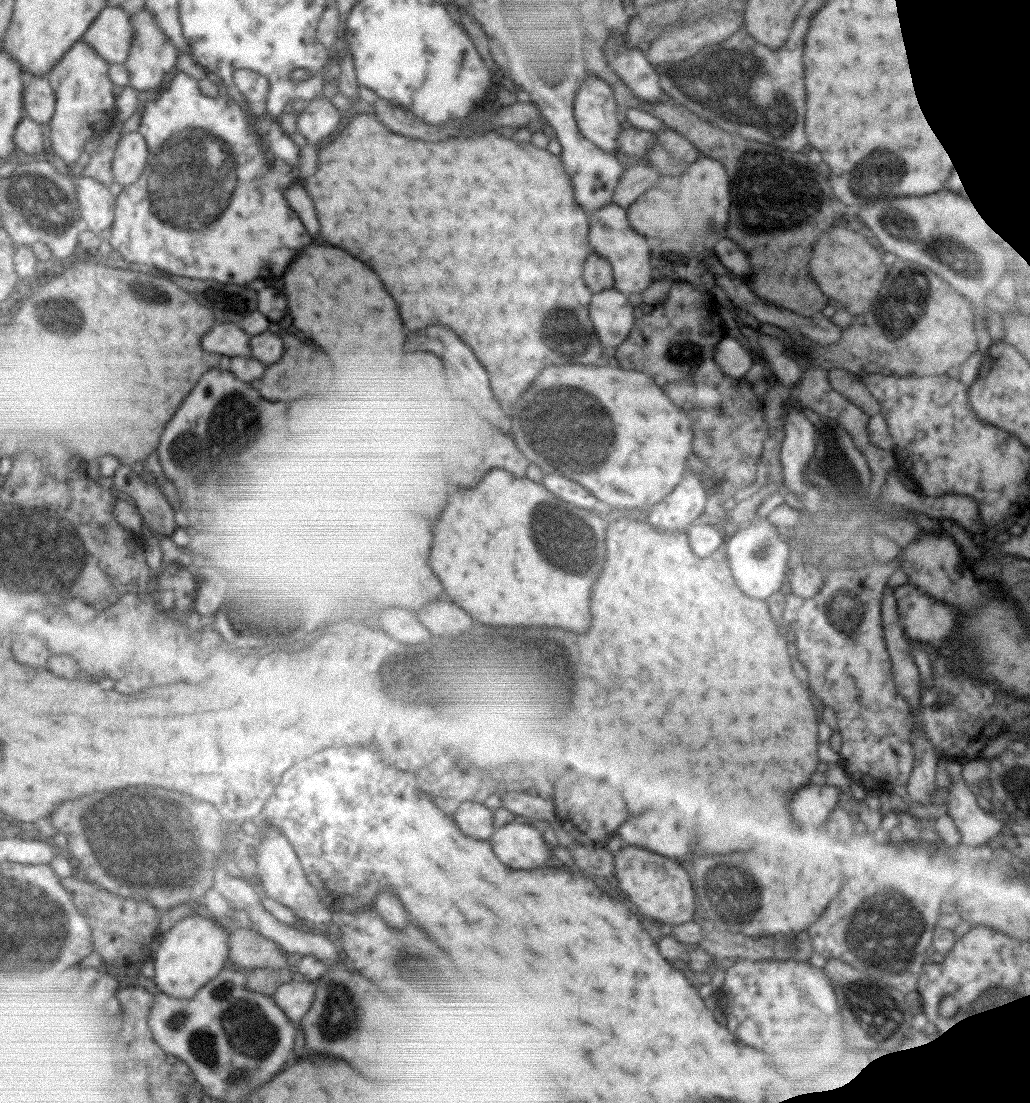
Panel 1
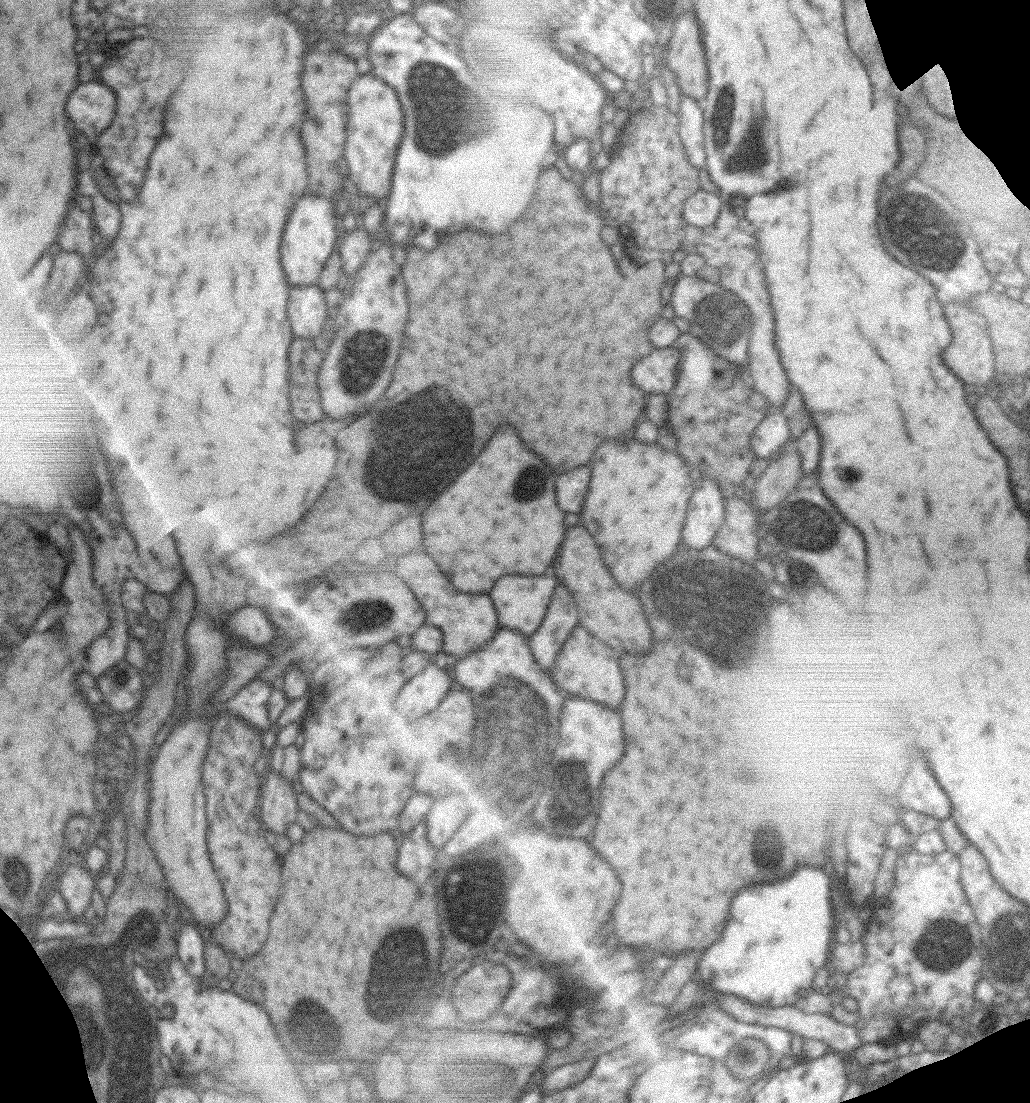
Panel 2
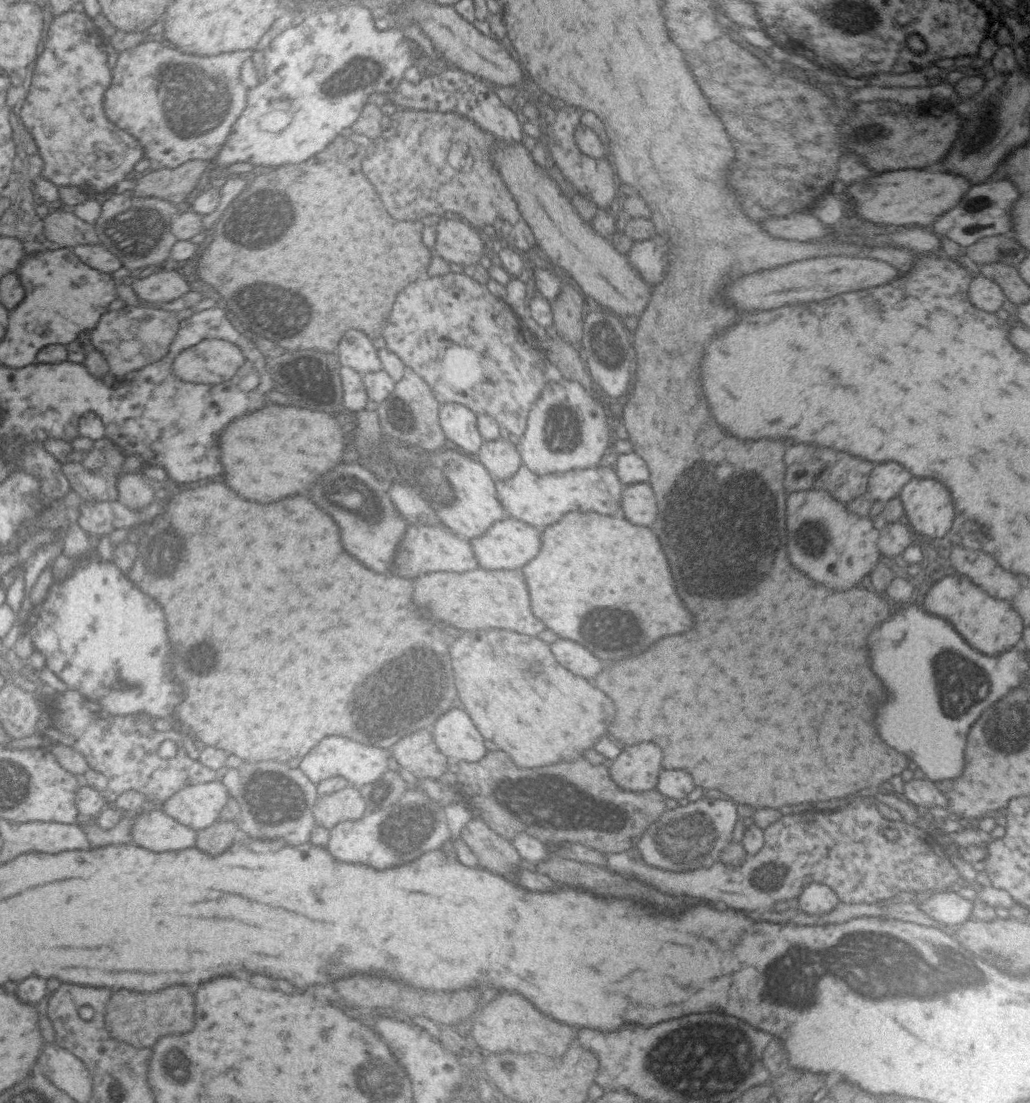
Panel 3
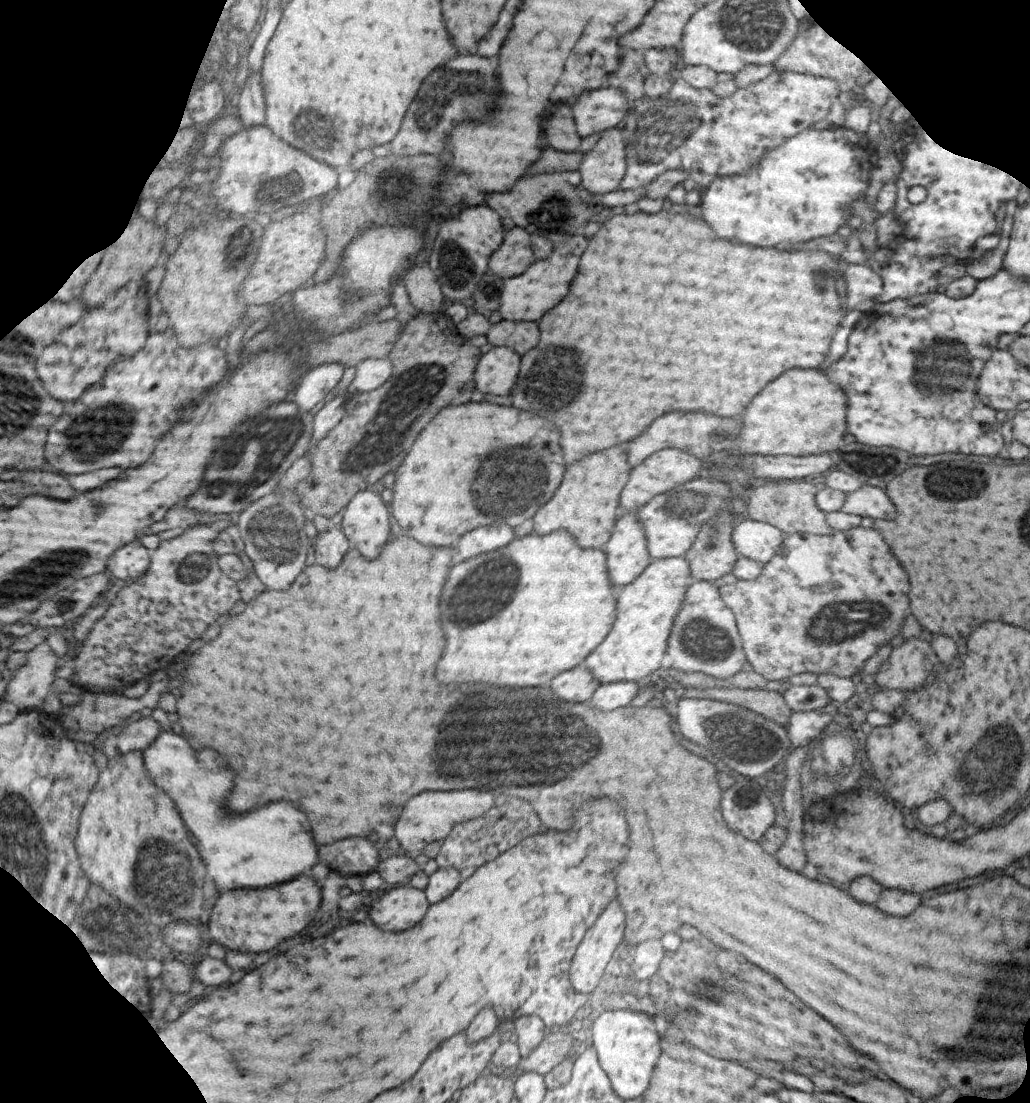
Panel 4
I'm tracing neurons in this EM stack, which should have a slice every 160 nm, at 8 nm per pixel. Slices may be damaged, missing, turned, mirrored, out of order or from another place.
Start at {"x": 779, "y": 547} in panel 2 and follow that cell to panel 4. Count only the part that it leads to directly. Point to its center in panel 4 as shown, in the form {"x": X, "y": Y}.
{"x": 464, "y": 246}

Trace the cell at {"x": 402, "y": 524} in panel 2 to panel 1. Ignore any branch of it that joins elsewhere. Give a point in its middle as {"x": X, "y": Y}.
{"x": 441, "y": 617}

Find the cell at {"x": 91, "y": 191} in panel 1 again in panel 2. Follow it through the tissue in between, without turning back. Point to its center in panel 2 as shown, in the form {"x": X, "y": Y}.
{"x": 390, "y": 1080}

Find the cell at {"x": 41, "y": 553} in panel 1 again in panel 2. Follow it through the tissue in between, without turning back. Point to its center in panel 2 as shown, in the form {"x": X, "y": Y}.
{"x": 250, "y": 876}

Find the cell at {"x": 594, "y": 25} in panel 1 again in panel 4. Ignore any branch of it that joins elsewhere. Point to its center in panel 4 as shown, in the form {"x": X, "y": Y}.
{"x": 631, "y": 77}

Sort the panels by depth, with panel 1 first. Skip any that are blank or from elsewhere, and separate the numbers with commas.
1, 4, 3, 2

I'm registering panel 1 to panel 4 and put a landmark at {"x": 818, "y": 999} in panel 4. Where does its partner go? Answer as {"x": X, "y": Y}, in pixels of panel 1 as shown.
{"x": 55, "y": 784}

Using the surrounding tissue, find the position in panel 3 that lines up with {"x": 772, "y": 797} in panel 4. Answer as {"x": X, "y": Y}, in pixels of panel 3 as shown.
{"x": 613, "y": 273}

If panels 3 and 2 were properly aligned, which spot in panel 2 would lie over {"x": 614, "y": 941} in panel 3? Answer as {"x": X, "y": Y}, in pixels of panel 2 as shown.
{"x": 846, "y": 325}

